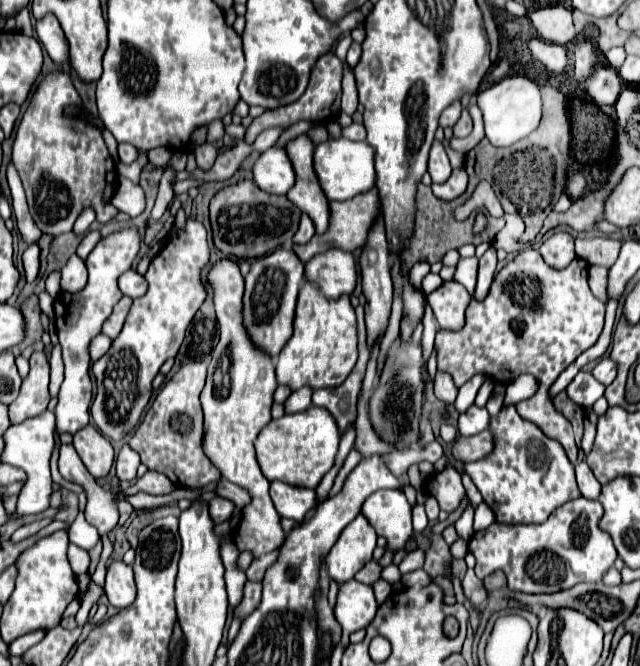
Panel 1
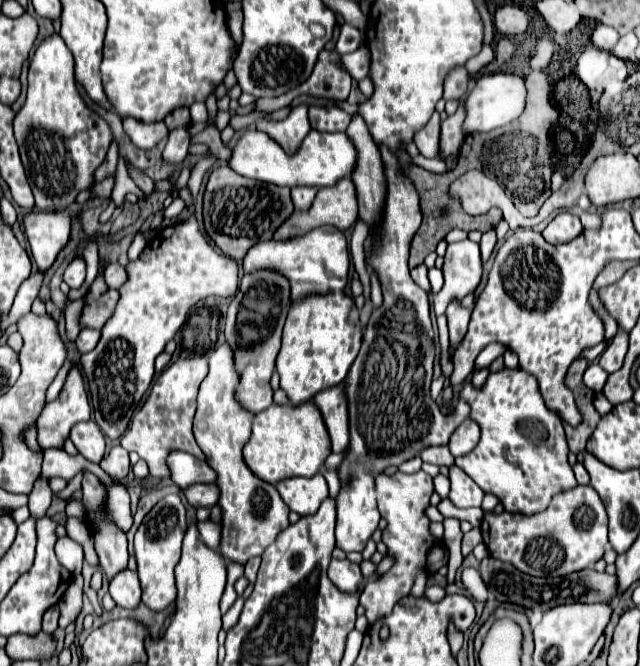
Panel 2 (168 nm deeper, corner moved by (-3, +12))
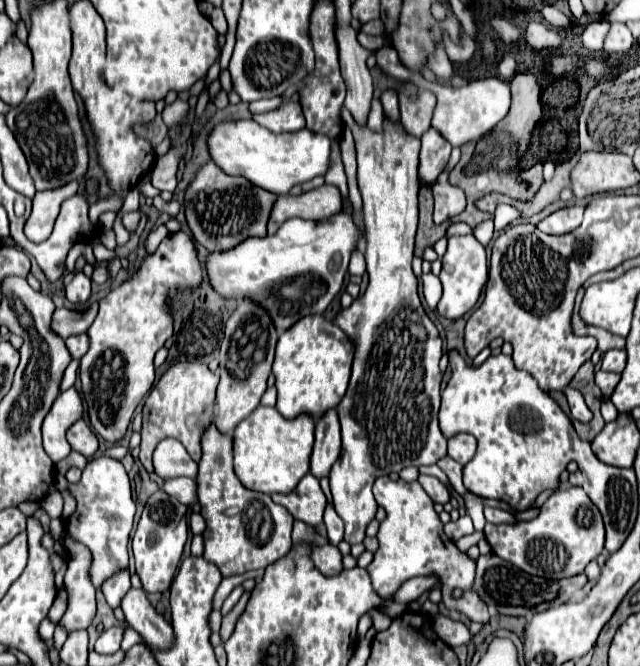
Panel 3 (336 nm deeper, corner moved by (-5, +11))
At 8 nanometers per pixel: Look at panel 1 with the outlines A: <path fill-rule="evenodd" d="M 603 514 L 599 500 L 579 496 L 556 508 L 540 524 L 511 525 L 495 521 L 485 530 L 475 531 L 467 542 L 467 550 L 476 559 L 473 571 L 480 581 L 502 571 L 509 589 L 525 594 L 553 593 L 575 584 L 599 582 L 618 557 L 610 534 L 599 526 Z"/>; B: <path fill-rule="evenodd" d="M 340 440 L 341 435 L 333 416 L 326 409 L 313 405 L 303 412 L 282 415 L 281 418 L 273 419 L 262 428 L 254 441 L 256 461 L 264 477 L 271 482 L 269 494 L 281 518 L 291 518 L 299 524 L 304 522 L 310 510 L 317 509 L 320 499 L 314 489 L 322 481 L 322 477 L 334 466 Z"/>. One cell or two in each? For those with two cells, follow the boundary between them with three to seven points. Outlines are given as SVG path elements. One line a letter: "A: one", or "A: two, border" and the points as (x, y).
A: one
B: two, border (271, 482), (279, 480), (292, 485), (313, 489)

